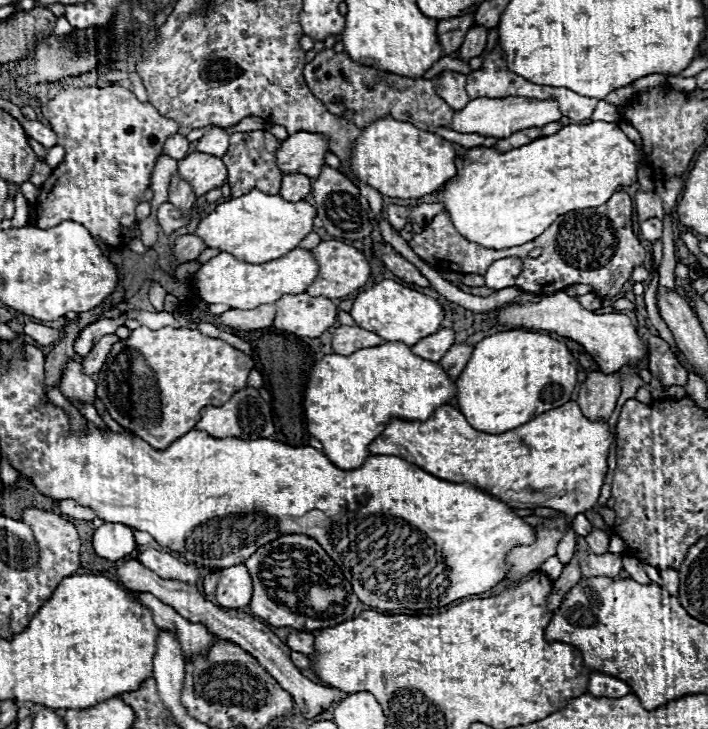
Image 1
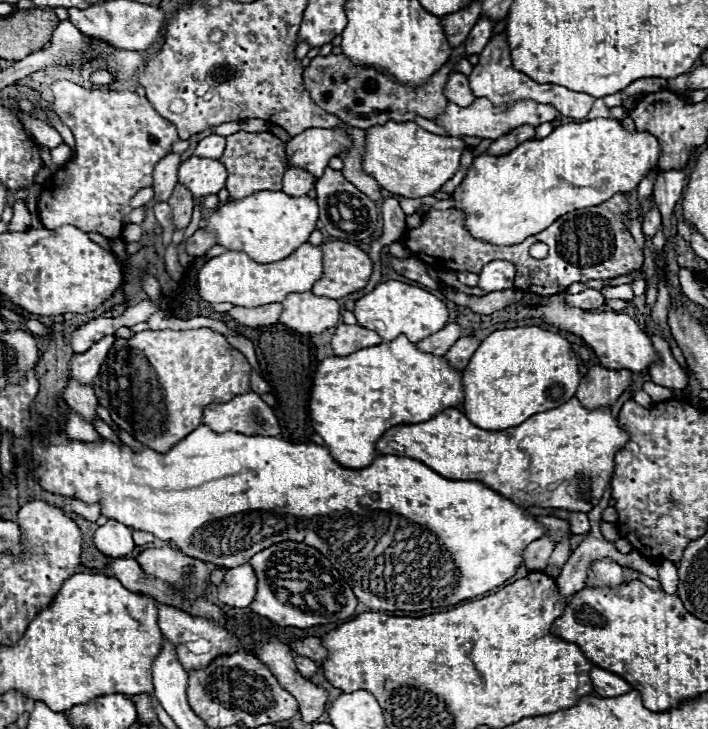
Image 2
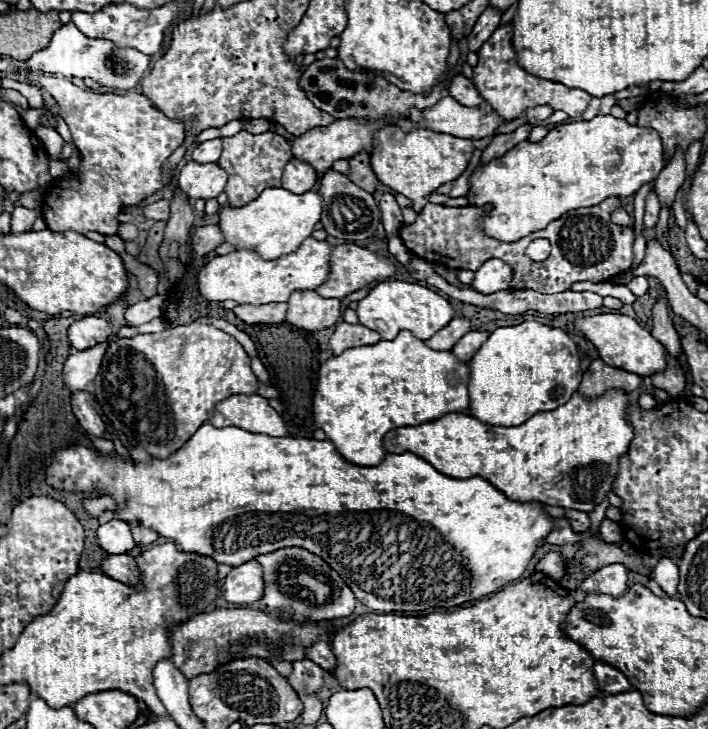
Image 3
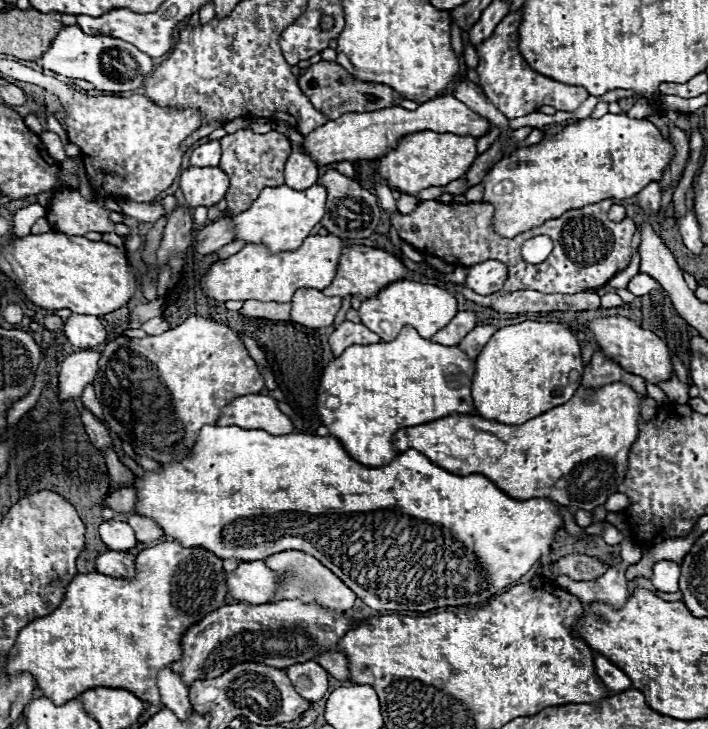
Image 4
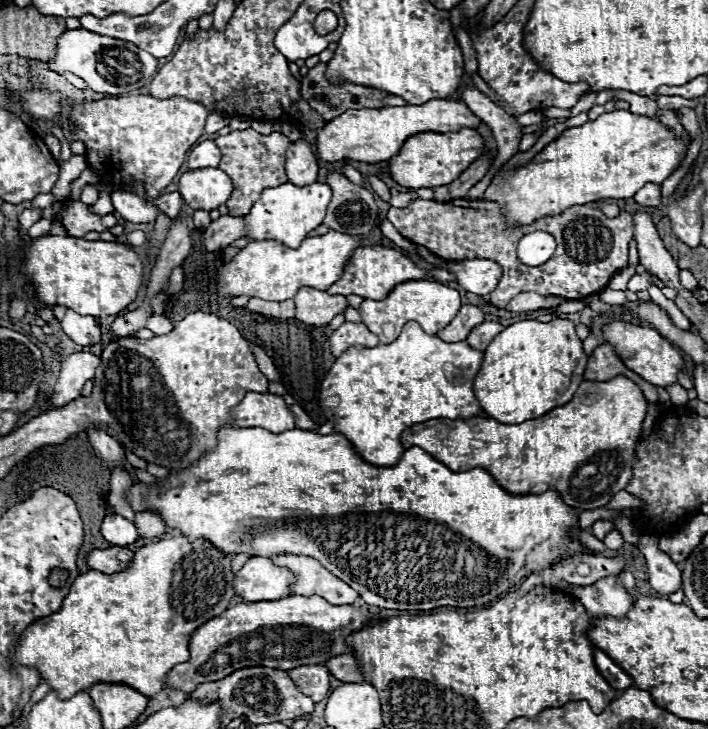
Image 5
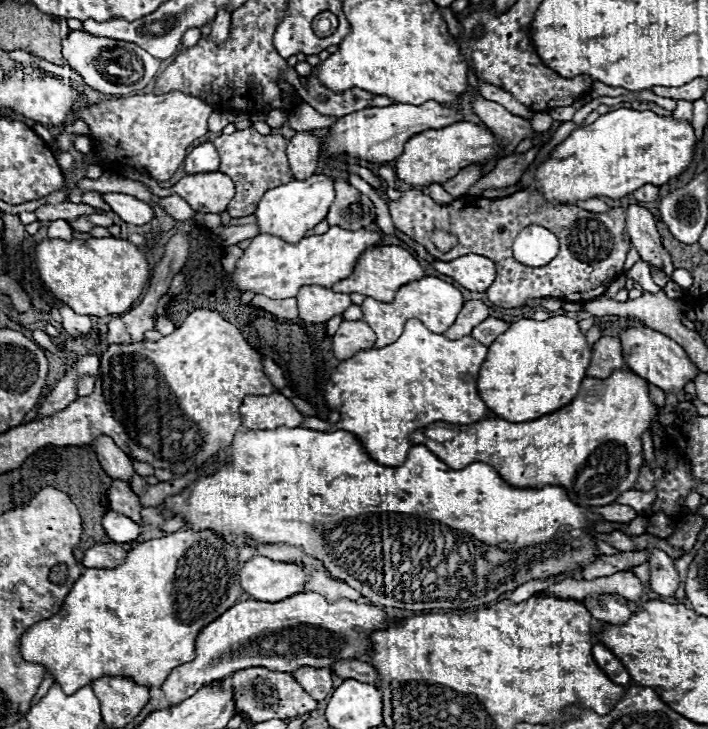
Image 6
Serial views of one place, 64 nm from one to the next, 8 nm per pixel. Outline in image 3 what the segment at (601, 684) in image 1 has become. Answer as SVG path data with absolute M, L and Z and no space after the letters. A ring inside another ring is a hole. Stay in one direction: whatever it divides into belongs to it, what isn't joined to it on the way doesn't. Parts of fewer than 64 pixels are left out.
M600 660L594 664L594 676L604 694L620 694L620 692L628 692L632 688L628 678L620 670L616 670Z

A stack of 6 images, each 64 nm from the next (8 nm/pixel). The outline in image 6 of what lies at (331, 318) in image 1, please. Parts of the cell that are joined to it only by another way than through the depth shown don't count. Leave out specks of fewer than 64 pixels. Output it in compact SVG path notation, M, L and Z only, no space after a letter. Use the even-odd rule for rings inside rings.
M302 286L298 296L298 312L304 322L328 322L332 316L342 314L350 304L350 294L334 292L326 286Z

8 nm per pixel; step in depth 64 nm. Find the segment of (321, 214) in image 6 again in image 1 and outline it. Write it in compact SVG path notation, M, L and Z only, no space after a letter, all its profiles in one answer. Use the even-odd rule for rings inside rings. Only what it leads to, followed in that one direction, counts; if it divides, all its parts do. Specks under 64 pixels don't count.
M252 190L246 196L218 204L214 212L200 220L194 234L198 234L208 248L220 248L222 252L230 252L246 262L264 264L298 248L298 244L312 232L314 218L316 210L306 200L288 202L280 194Z

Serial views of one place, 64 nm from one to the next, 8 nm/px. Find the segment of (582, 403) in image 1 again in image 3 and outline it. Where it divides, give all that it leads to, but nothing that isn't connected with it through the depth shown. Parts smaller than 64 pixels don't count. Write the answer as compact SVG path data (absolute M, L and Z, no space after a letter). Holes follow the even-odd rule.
M596 358L592 360L590 368L584 372L578 392L582 392L582 396L596 398L610 388L622 388L626 392L632 392L638 390L640 386L642 386L642 378L638 374L630 374L626 370L608 366L604 360Z

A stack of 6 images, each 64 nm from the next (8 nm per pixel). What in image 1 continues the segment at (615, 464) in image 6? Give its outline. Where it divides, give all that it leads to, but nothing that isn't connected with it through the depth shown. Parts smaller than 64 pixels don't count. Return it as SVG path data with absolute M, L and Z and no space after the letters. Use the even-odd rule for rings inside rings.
M572 400L504 434L480 432L454 406L440 406L424 422L392 420L370 444L370 454L400 456L404 448L404 460L438 478L470 482L502 498L512 508L554 508L574 518L596 506L614 442L616 434L610 430L608 420L588 420ZM514 494L522 494L526 500L518 500Z

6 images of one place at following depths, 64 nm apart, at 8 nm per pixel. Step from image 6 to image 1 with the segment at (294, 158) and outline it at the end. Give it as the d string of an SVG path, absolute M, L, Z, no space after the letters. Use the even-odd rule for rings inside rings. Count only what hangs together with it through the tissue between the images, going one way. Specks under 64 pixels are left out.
M286 174L282 178L282 188L280 194L282 198L290 200L290 202L298 202L302 198L306 198L310 194L312 188L312 180L304 174Z

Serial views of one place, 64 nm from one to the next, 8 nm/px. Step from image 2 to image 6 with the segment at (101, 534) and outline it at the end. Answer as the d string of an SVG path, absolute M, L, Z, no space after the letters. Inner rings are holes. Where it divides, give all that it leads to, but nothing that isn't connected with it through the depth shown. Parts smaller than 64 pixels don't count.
M108 510L104 516L104 530L114 542L130 542L142 532L142 526L120 512Z

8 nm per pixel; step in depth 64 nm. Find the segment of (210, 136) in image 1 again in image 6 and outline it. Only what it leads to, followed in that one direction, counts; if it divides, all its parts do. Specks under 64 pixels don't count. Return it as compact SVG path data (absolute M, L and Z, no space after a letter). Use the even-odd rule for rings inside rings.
M206 142L196 146L184 160L184 176L192 176L192 174L208 174L208 172L216 172L220 166L220 158L216 148Z

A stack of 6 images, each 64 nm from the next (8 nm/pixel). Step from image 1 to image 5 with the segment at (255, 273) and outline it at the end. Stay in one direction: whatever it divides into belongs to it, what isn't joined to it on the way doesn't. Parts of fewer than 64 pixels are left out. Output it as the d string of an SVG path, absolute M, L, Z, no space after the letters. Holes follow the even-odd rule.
M330 230L328 234L306 238L300 248L288 248L274 240L252 240L230 264L218 270L216 288L224 296L258 296L276 302L294 298L302 286L328 290L344 274L354 250L362 246L362 238Z

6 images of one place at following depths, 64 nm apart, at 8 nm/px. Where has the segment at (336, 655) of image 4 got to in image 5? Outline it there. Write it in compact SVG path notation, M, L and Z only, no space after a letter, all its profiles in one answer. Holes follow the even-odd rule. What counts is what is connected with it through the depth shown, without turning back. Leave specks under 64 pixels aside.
M352 654L330 658L326 662L326 668L332 672L332 676L336 676L342 682L366 682L366 678Z

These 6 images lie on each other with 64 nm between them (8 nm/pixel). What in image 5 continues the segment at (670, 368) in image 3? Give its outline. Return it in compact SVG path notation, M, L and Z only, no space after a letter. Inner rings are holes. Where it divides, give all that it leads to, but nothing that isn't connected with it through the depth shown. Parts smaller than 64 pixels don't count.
M680 384L668 386L666 390L670 392L670 396L672 396L672 402L674 402L674 404L678 404L678 406L684 406L684 404L688 404L688 392L686 392L686 390L684 390Z

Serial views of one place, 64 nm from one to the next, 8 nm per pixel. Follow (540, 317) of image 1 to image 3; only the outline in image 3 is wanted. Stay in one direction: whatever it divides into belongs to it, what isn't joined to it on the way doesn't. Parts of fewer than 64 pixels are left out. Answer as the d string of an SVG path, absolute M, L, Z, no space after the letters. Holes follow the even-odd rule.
M622 314L586 316L586 318L576 320L576 328L580 328L594 342L602 360L610 366L622 368L622 370L638 374L638 376L652 376L656 372L666 370L664 346L648 330L644 330L636 320L632 320L630 316L622 316Z

